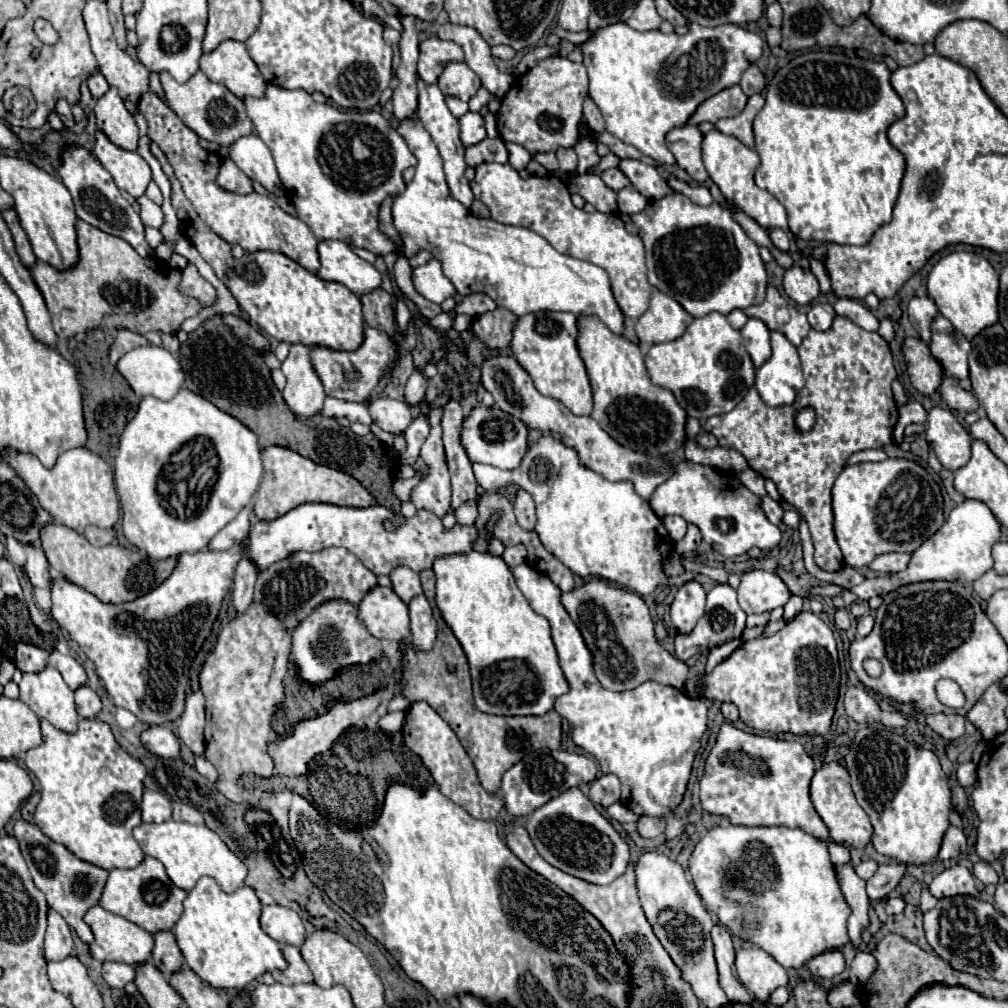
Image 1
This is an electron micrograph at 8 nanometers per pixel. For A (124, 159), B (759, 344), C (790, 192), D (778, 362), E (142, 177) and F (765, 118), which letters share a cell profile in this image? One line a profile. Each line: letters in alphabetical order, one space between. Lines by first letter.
A E
B
C F
D

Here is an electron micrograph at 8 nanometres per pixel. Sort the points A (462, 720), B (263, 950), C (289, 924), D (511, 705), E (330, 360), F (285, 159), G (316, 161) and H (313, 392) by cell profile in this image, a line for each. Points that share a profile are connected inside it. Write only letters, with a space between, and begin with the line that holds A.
A
B
C
D
E
F G
H

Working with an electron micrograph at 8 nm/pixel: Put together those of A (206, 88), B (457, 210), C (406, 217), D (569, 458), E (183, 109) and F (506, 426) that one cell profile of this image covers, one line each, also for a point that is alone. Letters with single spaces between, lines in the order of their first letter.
A E
B C
D
F

